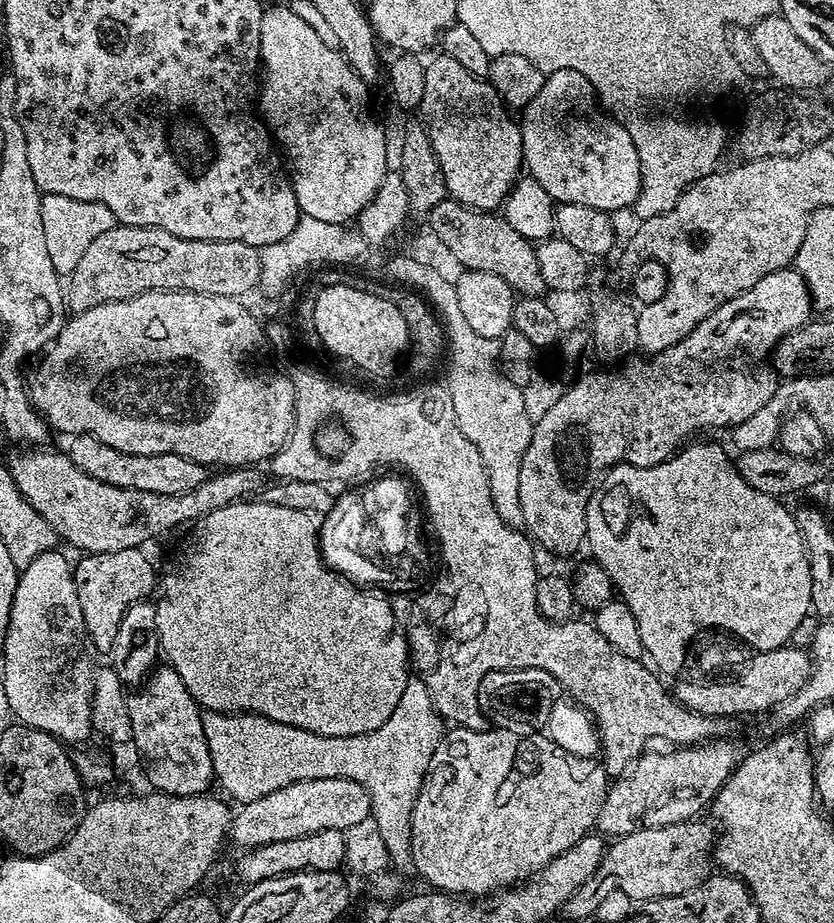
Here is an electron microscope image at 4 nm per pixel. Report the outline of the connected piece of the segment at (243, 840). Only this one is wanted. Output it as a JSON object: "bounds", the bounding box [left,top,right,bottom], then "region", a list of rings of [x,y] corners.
{"bounds":[230,778,372,850],"region":[[[318,778],[294,782],[241,803],[235,809],[230,829],[230,840],[240,850],[266,846],[270,842],[286,842],[290,838],[302,838],[318,830],[346,829],[362,822],[372,814],[370,794],[358,782],[346,778]]]}

